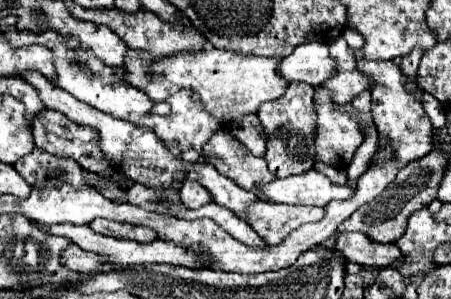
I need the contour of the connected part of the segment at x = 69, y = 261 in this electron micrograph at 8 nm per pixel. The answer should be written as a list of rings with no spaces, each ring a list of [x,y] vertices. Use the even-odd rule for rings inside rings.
[[[70,244],[66,250],[62,250],[60,264],[66,266],[68,270],[84,272],[84,274],[94,274],[94,272],[104,270],[104,262],[100,262],[100,258],[80,250],[76,244]]]

